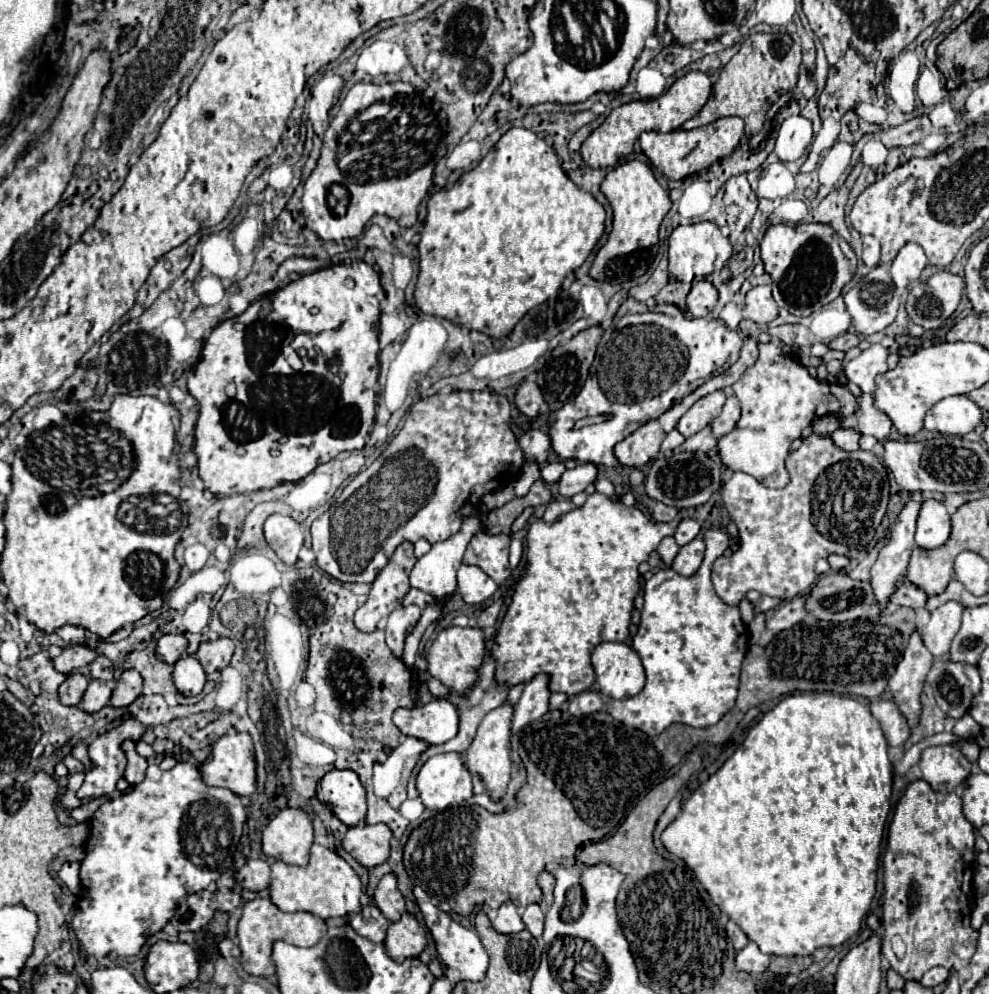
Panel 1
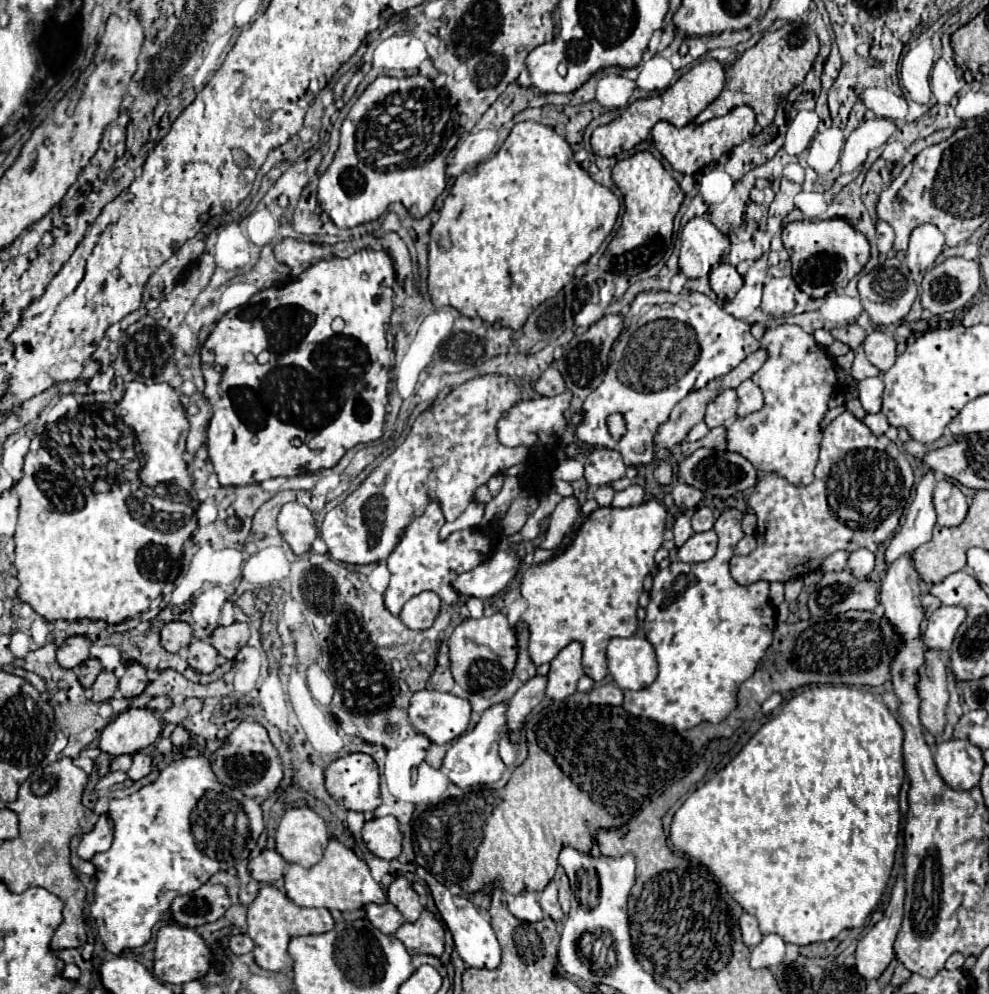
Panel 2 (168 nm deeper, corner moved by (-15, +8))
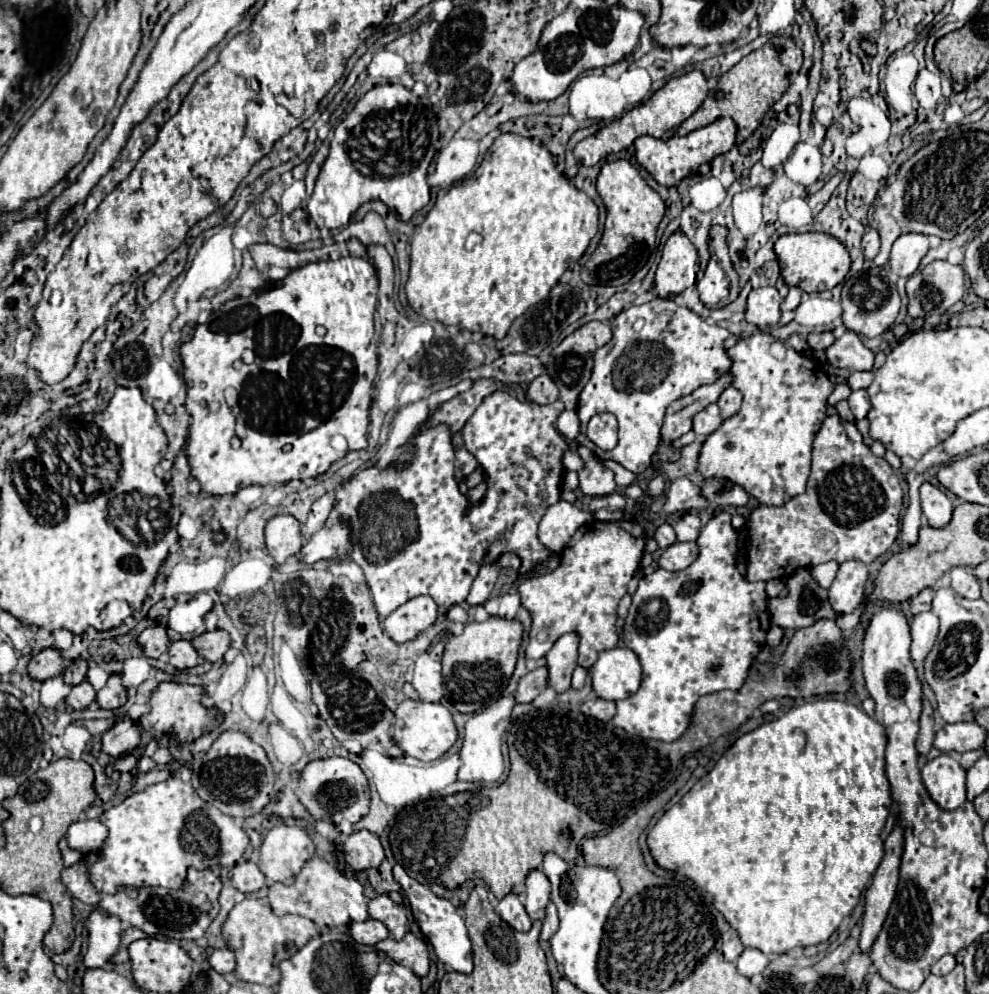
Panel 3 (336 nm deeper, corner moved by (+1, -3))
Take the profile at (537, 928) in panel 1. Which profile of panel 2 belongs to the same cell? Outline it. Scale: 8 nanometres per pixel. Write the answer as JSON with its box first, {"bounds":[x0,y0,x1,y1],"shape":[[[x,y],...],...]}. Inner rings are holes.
{"bounds":[538,881,564,923],"shape":[[[554,881],[538,895],[538,903],[540,903],[540,907],[544,909],[544,913],[552,921],[556,921],[556,923],[564,921],[564,913],[562,913],[560,903],[558,903],[558,891],[556,891],[556,883]]]}

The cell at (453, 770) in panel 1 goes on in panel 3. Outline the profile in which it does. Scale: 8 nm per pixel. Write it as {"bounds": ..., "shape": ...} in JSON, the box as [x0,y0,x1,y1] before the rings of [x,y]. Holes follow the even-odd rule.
{"bounds":[458,696,516,782],"shape":[[[504,696],[504,698],[496,700],[494,704],[490,704],[486,710],[474,714],[468,720],[464,746],[460,750],[460,756],[462,756],[464,764],[458,772],[458,780],[464,780],[464,782],[496,782],[502,776],[504,762],[502,762],[500,742],[502,742],[502,736],[504,736],[506,728],[510,726],[510,716],[512,716],[514,706],[516,706],[516,698],[514,696]]]}

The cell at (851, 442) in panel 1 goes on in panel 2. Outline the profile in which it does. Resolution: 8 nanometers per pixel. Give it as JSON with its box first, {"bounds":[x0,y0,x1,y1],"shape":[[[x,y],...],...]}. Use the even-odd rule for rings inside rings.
{"bounds":[862,413,888,435],"shape":[[[876,413],[876,415],[866,415],[862,419],[862,423],[874,433],[874,435],[884,435],[888,431],[888,419],[882,415],[882,413]]]}

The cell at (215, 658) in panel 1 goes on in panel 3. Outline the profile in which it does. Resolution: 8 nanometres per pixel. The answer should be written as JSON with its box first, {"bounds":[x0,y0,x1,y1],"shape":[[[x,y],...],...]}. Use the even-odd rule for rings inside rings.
{"bounds":[192,630,230,662],"shape":[[[212,630],[212,632],[204,632],[204,634],[198,634],[194,640],[192,640],[194,648],[198,650],[198,654],[204,658],[204,660],[210,660],[210,662],[218,662],[222,660],[222,656],[226,654],[228,646],[230,646],[230,636],[226,630]]]}

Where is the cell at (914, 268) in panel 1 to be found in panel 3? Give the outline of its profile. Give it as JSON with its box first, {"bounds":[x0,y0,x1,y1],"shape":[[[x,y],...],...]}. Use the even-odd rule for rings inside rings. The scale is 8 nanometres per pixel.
{"bounds":[890,234,928,276],"shape":[[[902,234],[890,252],[890,268],[898,276],[912,276],[918,270],[920,260],[928,252],[928,236]]]}

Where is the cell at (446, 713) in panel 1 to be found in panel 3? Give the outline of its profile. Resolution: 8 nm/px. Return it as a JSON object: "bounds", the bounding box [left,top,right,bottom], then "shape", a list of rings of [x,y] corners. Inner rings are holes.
{"bounds":[394,698,458,762],"shape":[[[410,698],[400,702],[396,710],[396,722],[394,722],[394,742],[404,754],[414,756],[422,762],[432,762],[438,760],[442,754],[446,754],[456,740],[458,740],[458,732],[452,720],[452,712],[444,704],[440,702],[428,704]]]}

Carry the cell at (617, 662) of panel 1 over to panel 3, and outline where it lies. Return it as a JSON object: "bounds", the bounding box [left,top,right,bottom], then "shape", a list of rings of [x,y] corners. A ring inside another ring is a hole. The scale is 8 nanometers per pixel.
{"bounds":[590,646,642,702],"shape":[[[617,646],[598,656],[590,676],[596,696],[616,702],[632,696],[640,688],[642,668],[630,648]]]}

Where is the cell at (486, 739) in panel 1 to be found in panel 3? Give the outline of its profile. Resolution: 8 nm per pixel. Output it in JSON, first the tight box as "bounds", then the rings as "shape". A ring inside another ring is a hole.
{"bounds":[516,666,548,702],"shape":[[[548,666],[528,672],[516,690],[516,702],[532,702],[548,686]]]}

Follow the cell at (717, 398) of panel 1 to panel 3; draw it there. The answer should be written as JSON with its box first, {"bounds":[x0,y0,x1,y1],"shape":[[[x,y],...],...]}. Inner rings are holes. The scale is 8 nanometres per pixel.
{"bounds":[692,404,722,438],"shape":[[[710,404],[710,406],[706,406],[702,412],[698,412],[698,414],[694,416],[692,428],[694,428],[694,432],[696,432],[698,436],[706,438],[706,436],[712,434],[714,430],[718,430],[720,424],[722,424],[720,408],[718,408],[718,404]]]}

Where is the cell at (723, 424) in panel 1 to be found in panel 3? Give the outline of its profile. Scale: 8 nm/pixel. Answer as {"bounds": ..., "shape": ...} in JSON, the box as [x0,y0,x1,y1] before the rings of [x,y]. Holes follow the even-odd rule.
{"bounds":[718,386,742,418],"shape":[[[728,386],[728,388],[720,394],[720,400],[718,400],[722,418],[734,416],[734,414],[740,410],[740,404],[742,404],[742,394],[740,394],[734,386]]]}

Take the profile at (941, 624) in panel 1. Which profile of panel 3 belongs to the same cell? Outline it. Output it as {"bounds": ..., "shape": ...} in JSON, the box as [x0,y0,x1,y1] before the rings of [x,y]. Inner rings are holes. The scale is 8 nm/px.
{"bounds":[910,612,938,662],"shape":[[[932,612],[916,614],[910,622],[910,632],[912,632],[912,660],[914,662],[924,662],[928,652],[934,646],[934,640],[938,636],[938,618]]]}

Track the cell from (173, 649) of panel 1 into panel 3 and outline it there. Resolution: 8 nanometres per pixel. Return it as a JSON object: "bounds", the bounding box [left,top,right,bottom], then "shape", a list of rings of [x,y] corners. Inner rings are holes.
{"bounds":[138,624,170,658],"shape":[[[154,624],[154,626],[148,626],[138,636],[138,644],[142,646],[142,650],[148,658],[160,658],[168,650],[170,640],[166,636],[166,630],[160,624]]]}

